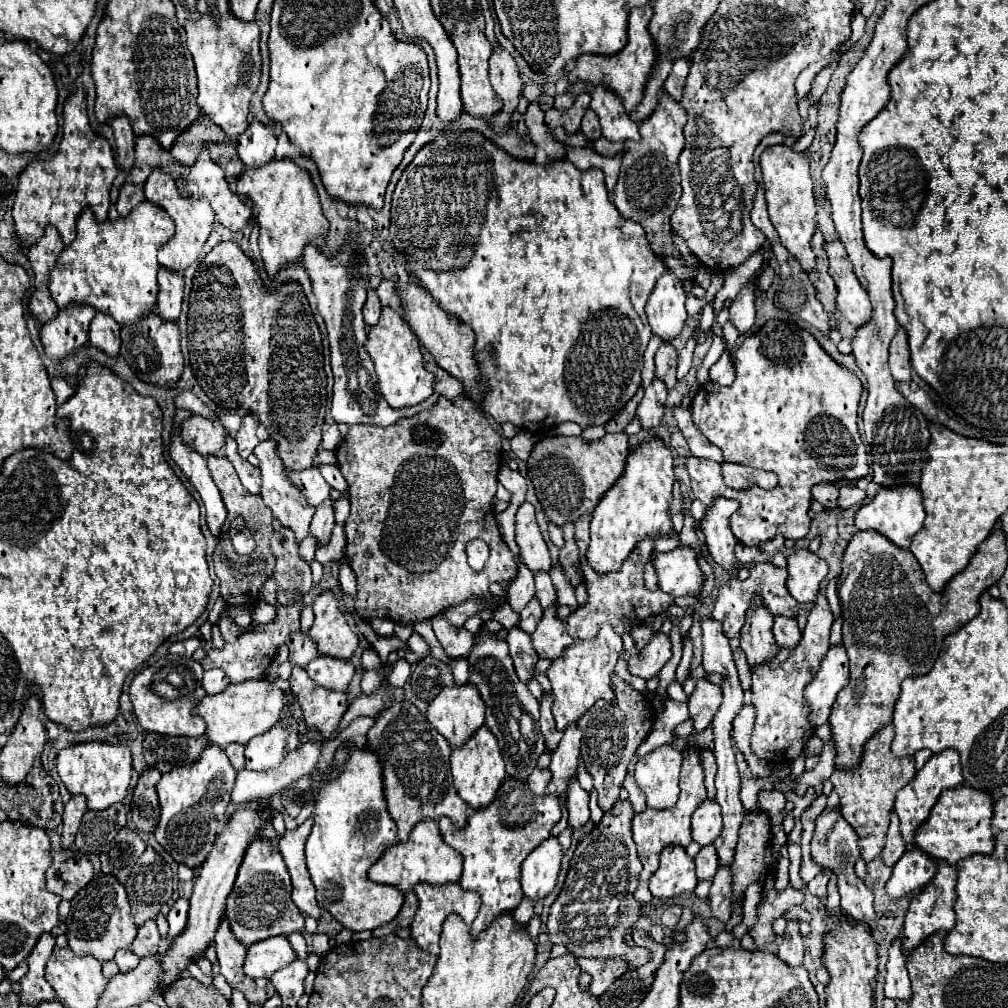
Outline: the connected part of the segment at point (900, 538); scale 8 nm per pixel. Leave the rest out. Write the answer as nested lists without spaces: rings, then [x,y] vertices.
[[[904,485],[904,487],[898,487],[898,489],[880,489],[878,495],[868,505],[862,505],[858,509],[854,525],[856,525],[858,531],[868,531],[868,529],[878,531],[884,537],[888,537],[890,541],[894,541],[894,545],[898,545],[900,549],[910,549],[912,537],[924,525],[922,493],[912,485]]]

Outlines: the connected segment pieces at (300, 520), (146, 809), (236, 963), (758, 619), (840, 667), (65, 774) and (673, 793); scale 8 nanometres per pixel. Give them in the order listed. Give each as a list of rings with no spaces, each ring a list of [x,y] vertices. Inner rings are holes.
[[[266,439],[262,441],[256,449],[254,449],[254,455],[260,459],[260,471],[262,471],[262,493],[260,497],[264,499],[266,507],[272,511],[274,519],[278,519],[278,523],[286,529],[292,529],[296,539],[302,541],[306,535],[308,535],[308,525],[314,517],[314,505],[308,503],[308,499],[286,479],[286,473],[284,473],[284,465],[280,461],[280,457],[276,455],[276,443],[274,439]]]
[[[146,769],[132,795],[132,821],[138,831],[152,833],[160,819],[160,805],[156,795],[156,783],[160,781],[160,773],[156,769]]]
[[[226,917],[222,919],[218,933],[216,933],[216,951],[218,951],[218,961],[220,961],[220,973],[228,981],[232,989],[238,989],[244,993],[248,1003],[264,1005],[266,1003],[266,991],[260,989],[254,979],[246,977],[242,971],[244,957],[246,957],[246,947],[238,943],[228,927]]]
[[[754,597],[752,607],[748,609],[746,625],[740,637],[740,647],[746,653],[750,669],[772,661],[778,653],[778,645],[772,635],[772,615],[770,611],[766,611],[760,597]]]
[[[830,647],[828,655],[822,659],[820,671],[816,673],[814,681],[806,687],[806,705],[810,709],[808,721],[812,727],[820,727],[828,721],[832,703],[842,687],[848,681],[848,655],[844,647]]]
[[[80,743],[60,751],[56,769],[70,795],[86,795],[90,811],[104,811],[110,805],[124,801],[132,779],[132,757],[126,745]]]
[[[670,743],[654,749],[636,763],[636,783],[652,809],[670,809],[678,799],[678,775],[682,753]]]

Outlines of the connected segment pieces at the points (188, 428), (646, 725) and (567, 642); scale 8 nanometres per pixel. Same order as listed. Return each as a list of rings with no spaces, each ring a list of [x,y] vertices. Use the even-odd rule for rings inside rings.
[[[192,415],[182,425],[182,441],[202,457],[216,455],[224,447],[224,427],[220,421],[210,421]]]
[[[614,675],[614,701],[598,701],[594,709],[590,709],[584,717],[578,719],[578,729],[582,729],[582,745],[580,745],[580,757],[586,761],[588,773],[594,779],[594,789],[598,791],[598,807],[602,811],[610,811],[612,805],[618,801],[628,763],[638,749],[638,745],[648,737],[652,723],[654,723],[654,709],[644,699],[642,693],[638,693],[632,685],[628,685],[624,679]]]
[[[552,605],[550,609],[544,611],[542,621],[538,623],[536,631],[534,631],[534,651],[538,653],[540,659],[558,659],[562,657],[562,653],[574,643],[574,639],[566,633],[566,627],[560,619],[556,619],[556,605]]]

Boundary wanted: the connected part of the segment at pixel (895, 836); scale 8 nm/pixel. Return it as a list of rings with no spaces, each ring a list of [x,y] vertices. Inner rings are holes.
[[[892,811],[890,829],[888,829],[888,835],[886,835],[886,845],[884,845],[880,857],[882,857],[884,865],[894,867],[904,851],[906,851],[906,845],[904,845],[902,835],[900,835],[900,821],[898,821],[898,815]]]

